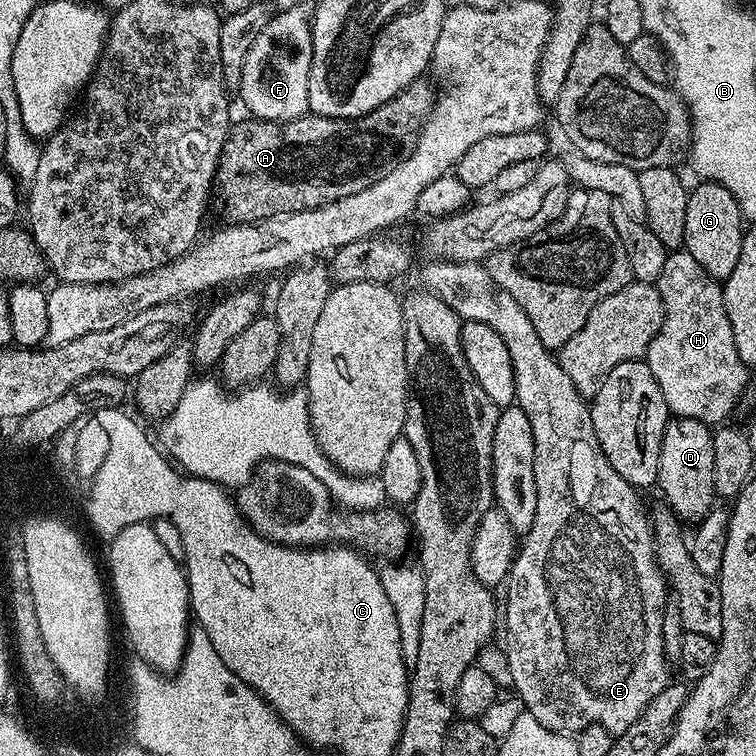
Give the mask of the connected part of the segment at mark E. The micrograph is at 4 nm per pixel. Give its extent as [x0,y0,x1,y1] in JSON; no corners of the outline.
[420,260,670,734]

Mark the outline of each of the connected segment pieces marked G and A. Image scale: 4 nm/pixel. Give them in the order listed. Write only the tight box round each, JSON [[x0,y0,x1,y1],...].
[[684,182,746,280],[214,87,422,224]]

